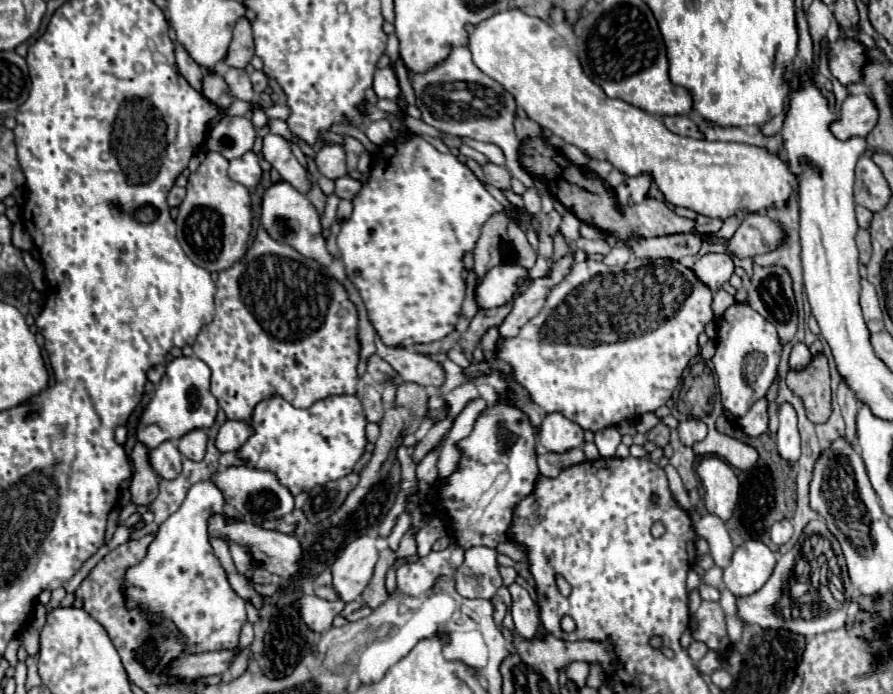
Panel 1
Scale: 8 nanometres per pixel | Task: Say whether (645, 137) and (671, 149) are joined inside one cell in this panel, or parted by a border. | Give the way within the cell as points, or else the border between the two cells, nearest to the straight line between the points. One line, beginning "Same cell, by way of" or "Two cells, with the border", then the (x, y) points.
Same cell, by way of (657, 148)

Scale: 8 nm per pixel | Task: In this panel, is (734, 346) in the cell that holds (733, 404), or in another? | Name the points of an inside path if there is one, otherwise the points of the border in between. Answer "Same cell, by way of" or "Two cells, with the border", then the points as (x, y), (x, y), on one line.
Same cell, by way of (736, 376)

